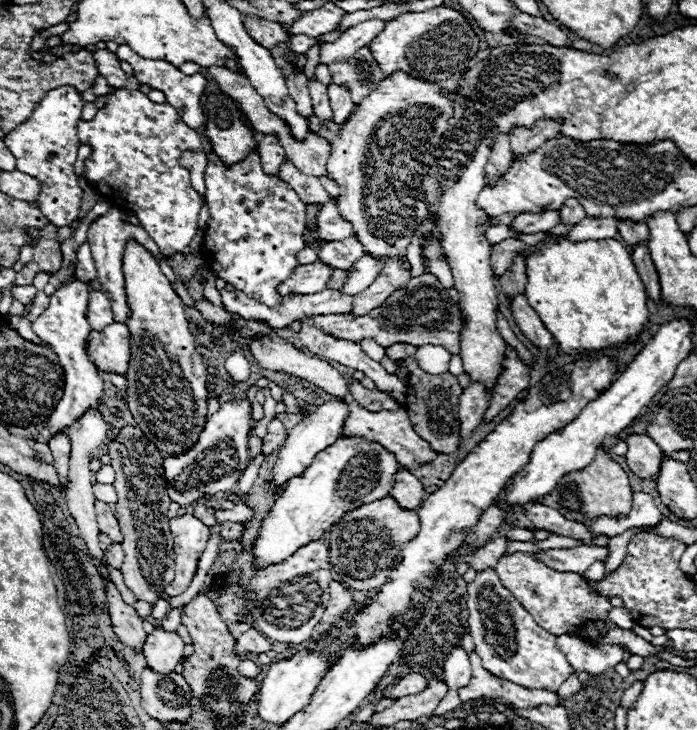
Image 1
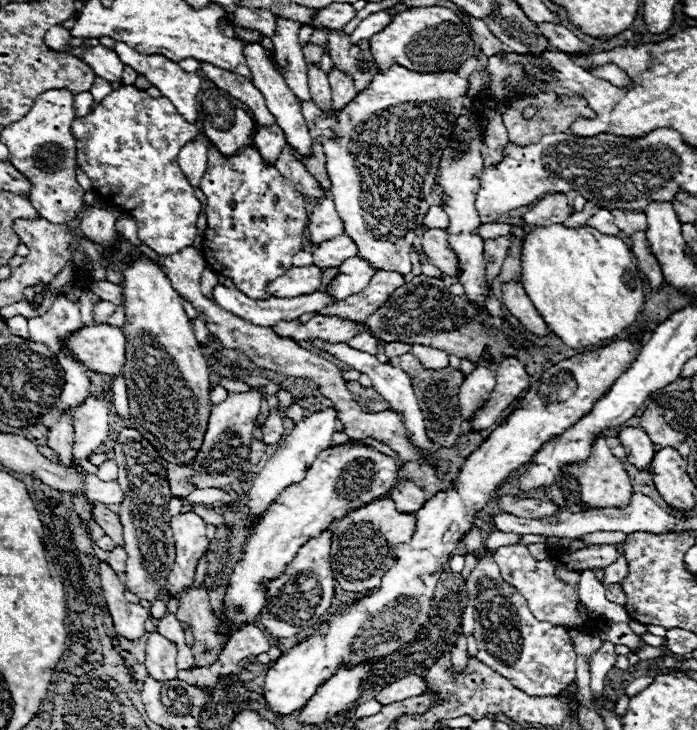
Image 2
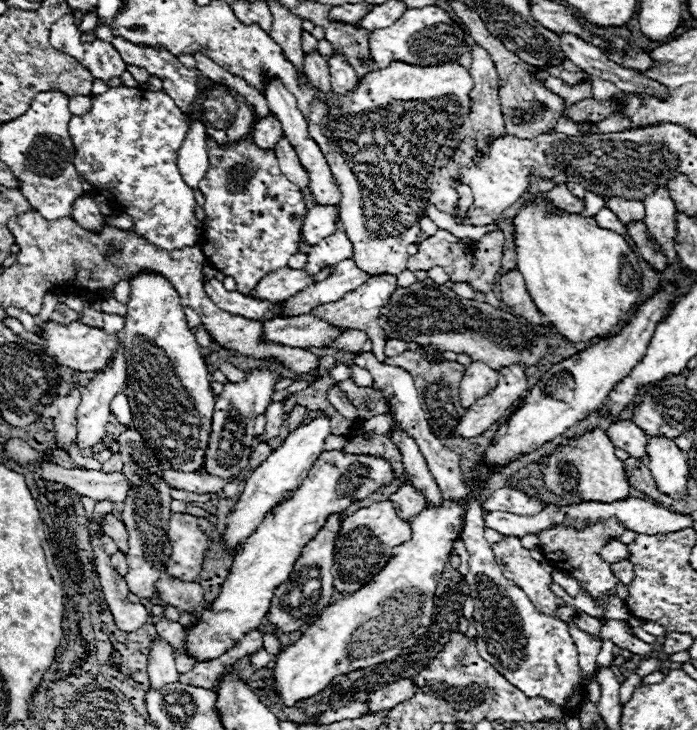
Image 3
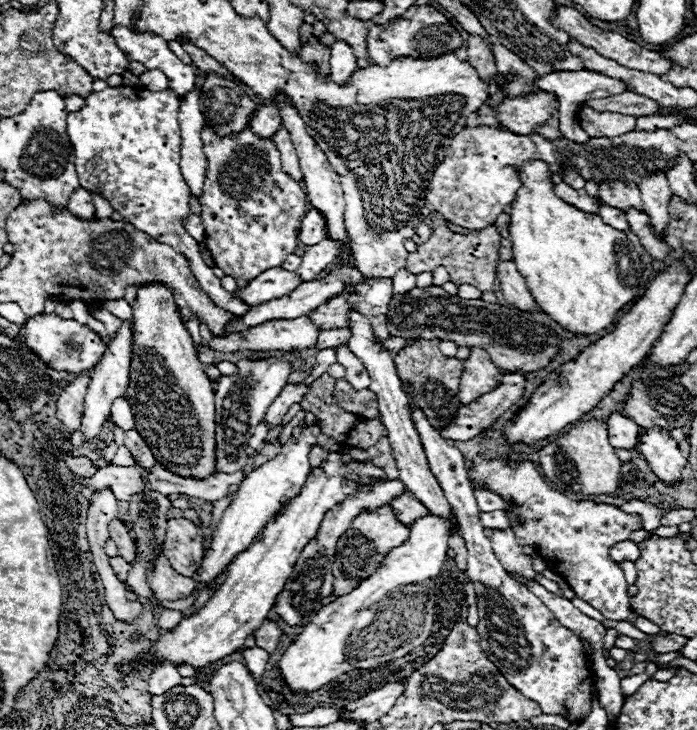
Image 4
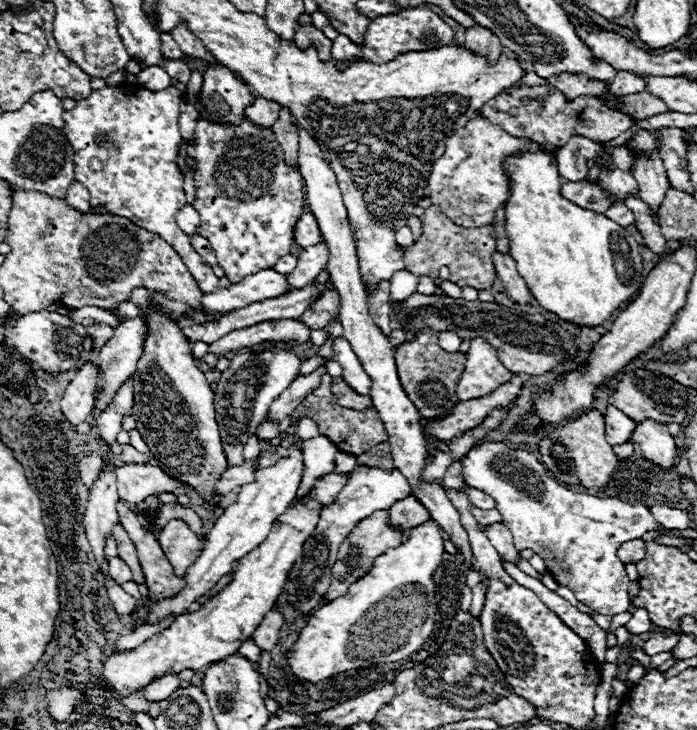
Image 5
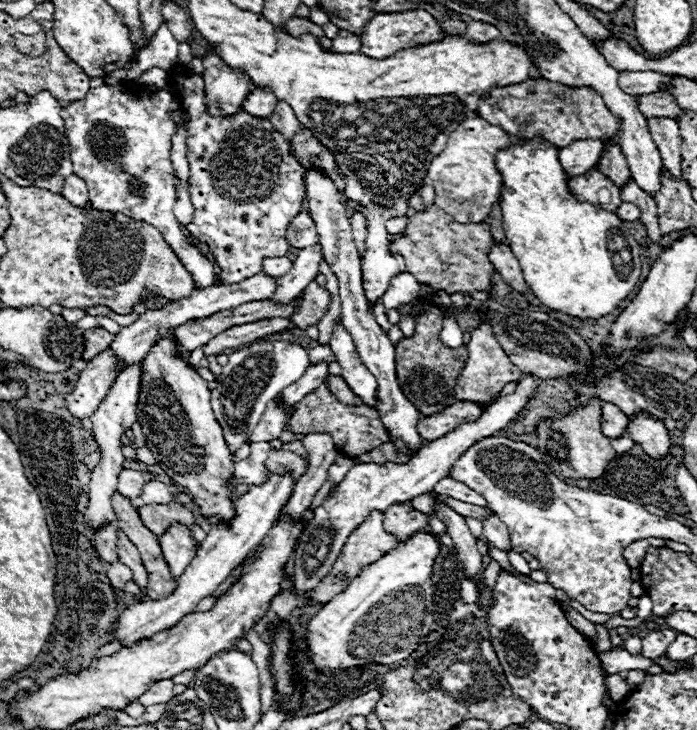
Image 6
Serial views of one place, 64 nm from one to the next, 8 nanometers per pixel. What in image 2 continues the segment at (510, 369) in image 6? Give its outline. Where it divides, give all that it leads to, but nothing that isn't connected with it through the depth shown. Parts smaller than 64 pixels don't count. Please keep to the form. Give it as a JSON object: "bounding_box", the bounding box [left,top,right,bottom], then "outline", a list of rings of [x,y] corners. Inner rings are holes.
{"bounding_box":[460,366,496,422],"outline":[[[476,366],[460,386],[460,412],[466,422],[476,414],[488,394],[494,390],[496,378],[494,372],[486,366]]]}

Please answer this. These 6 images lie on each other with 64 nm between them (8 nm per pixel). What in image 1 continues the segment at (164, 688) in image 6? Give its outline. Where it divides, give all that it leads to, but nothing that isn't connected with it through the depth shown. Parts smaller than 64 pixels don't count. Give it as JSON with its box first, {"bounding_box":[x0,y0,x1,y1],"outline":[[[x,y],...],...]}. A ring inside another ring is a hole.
{"bounding_box":[144,628,184,674],"outline":[[[156,628],[152,634],[148,634],[144,644],[144,656],[148,662],[148,668],[152,668],[158,674],[170,674],[174,672],[176,664],[182,658],[184,640],[174,632],[164,632],[162,628]]]}

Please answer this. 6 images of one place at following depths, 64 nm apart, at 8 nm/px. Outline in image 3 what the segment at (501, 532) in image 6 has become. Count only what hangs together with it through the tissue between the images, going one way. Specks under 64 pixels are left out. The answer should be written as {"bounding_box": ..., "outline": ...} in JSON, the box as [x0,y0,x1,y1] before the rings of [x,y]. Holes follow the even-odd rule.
{"bounding_box":[492,536,564,616],"outline":[[[504,536],[500,542],[492,544],[496,562],[500,562],[504,576],[514,580],[524,592],[528,592],[532,604],[546,614],[556,616],[556,608],[564,604],[564,600],[556,598],[548,590],[548,582],[552,580],[552,566],[548,562],[538,562],[530,556],[520,544],[516,536]]]}

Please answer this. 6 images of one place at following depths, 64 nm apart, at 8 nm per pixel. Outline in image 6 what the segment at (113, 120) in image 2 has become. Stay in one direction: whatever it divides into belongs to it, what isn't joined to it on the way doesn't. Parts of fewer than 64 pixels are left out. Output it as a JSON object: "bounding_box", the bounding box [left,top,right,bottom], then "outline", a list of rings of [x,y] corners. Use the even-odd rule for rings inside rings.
{"bounding_box":[60,84,218,288],"outline":[[[102,84],[90,88],[88,96],[82,100],[70,102],[60,114],[66,124],[64,134],[72,144],[74,174],[86,182],[92,208],[124,212],[134,220],[152,224],[176,256],[180,256],[184,268],[192,272],[196,286],[206,288],[218,282],[214,264],[190,246],[172,212],[176,202],[176,184],[170,164],[170,140],[176,132],[176,124],[168,116],[170,110],[180,110],[180,102],[170,88],[148,92],[124,84]]]}

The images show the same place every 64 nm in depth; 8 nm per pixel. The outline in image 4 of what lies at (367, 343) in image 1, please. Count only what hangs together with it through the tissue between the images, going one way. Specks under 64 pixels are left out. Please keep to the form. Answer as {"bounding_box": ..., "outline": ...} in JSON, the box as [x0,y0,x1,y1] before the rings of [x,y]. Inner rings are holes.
{"bounding_box":[316,330,350,350],"outline":[[[320,330],[316,348],[324,350],[324,348],[334,348],[336,344],[348,344],[348,336],[350,336],[348,330]]]}

